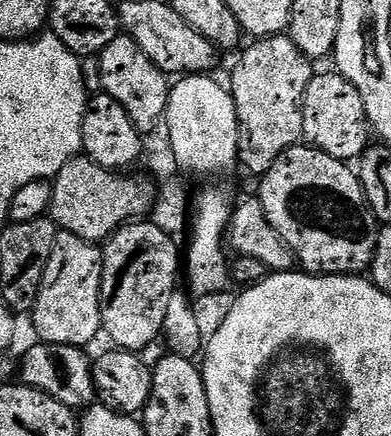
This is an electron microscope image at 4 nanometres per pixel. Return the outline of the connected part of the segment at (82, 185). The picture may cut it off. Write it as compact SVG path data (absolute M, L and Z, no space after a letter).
M78 155L66 162L63 170L59 170L57 175L52 177L53 193L51 194L51 206L48 215L60 231L70 232L90 242L105 242L122 225L127 225L138 218L148 217L157 203L157 184L145 174L143 176L129 175L133 174L122 174L120 171L104 168L96 164L94 160L89 159L88 156Z

